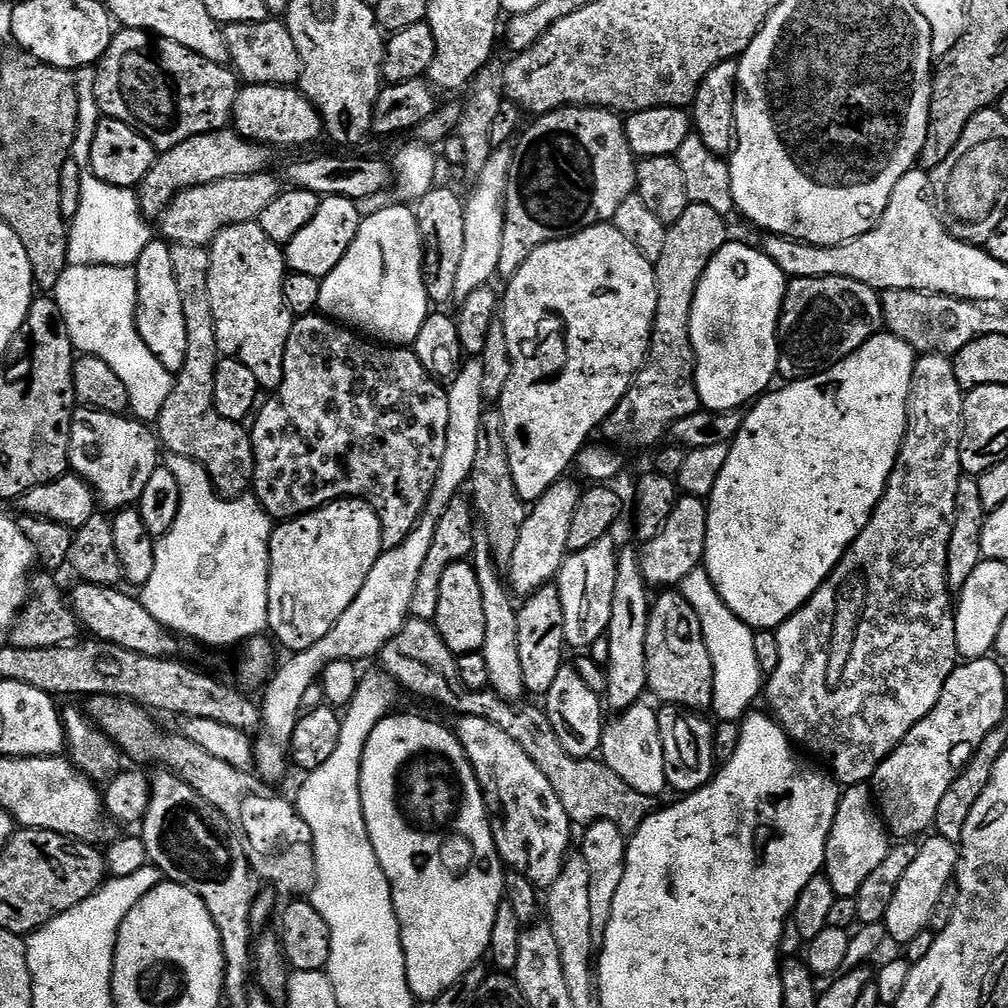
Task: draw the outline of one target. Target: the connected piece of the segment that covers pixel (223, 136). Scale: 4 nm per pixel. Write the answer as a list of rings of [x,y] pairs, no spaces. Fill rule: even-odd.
[[[232,130],[207,132],[174,146],[169,152],[160,152],[156,157],[156,165],[148,171],[146,178],[138,186],[140,212],[149,221],[159,221],[172,199],[187,188],[265,171],[269,167],[268,152],[265,145],[245,140]]]

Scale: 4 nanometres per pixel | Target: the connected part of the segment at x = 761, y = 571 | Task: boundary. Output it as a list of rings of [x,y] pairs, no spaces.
[[[877,334],[871,336],[857,352],[845,360],[839,360],[832,368],[816,376],[807,376],[805,380],[785,383],[785,388],[769,390],[747,409],[736,439],[729,447],[726,466],[722,466],[722,474],[718,474],[718,482],[714,482],[714,490],[706,498],[708,521],[702,568],[712,579],[722,602],[726,602],[728,609],[749,628],[775,630],[786,623],[820,589],[828,575],[836,569],[836,564],[848,553],[848,547],[856,541],[858,534],[862,534],[866,522],[870,522],[872,511],[886,490],[886,482],[894,470],[900,448],[904,445],[904,436],[908,432],[908,399],[917,359],[917,353],[913,352],[909,344],[902,342],[902,338]]]

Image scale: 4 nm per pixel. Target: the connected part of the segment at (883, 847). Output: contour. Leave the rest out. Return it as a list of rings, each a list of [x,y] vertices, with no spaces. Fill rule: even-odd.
[[[867,783],[845,787],[826,842],[823,866],[837,897],[855,897],[862,882],[870,878],[871,872],[880,863],[886,862],[889,847],[890,833],[879,814],[871,787]]]

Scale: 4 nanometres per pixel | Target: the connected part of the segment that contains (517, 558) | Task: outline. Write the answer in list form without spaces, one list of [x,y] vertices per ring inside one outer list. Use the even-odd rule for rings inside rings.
[[[561,478],[557,484],[550,486],[550,490],[546,490],[546,494],[529,507],[526,522],[522,522],[518,547],[514,550],[512,563],[506,568],[506,583],[517,597],[527,598],[553,583],[560,575],[565,556],[569,555],[566,538],[570,535],[570,521],[574,518],[582,488],[568,479]]]

